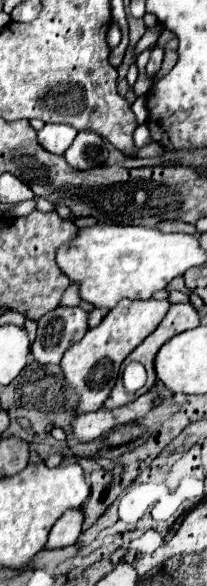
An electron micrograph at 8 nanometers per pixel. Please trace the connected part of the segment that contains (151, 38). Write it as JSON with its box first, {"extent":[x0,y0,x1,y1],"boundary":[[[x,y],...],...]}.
{"extent":[134,25,164,57],"boundary":[[[158,25],[156,29],[148,29],[140,39],[138,46],[134,51],[134,55],[137,57],[145,49],[148,49],[148,47],[156,45],[156,41],[158,41],[158,37],[160,37],[160,33],[162,33],[162,31],[164,31],[164,25]]]}

